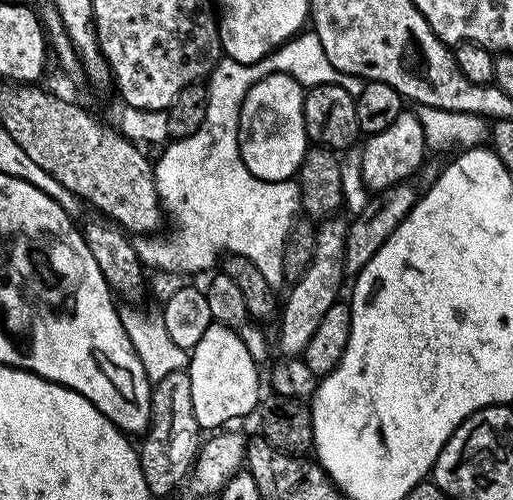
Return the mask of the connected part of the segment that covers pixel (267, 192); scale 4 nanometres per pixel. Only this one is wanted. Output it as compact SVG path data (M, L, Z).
M307 29L298 35L294 35L292 39L287 39L279 47L276 47L271 54L264 57L264 59L258 59L252 63L242 63L241 61L233 61L232 59L223 57L219 62L211 68L209 74L205 79L205 86L207 88L207 108L205 109L205 121L197 129L197 133L193 133L189 137L184 139L176 139L166 144L163 156L158 160L154 160L153 166L155 169L155 184L157 185L157 193L159 194L160 204L165 212L168 220L172 219L175 224L171 227L171 232L168 235L160 234L158 237L143 237L135 243L135 251L139 254L139 261L143 264L144 268L151 269L156 267L159 271L176 271L179 275L195 275L198 271L210 272L211 266L216 263L217 260L224 253L230 253L232 255L240 255L245 257L249 261L253 261L253 265L257 265L257 269L261 269L261 277L265 277L265 281L269 281L269 285L273 289L279 289L279 286L284 286L285 280L283 278L283 270L281 269L281 257L283 256L283 246L287 240L287 235L292 229L293 224L296 222L297 212L300 210L299 205L299 185L298 182L291 179L282 179L281 181L265 181L261 177L253 177L253 173L249 173L249 169L245 165L245 161L241 157L239 152L239 110L241 105L245 101L245 97L249 93L249 89L253 89L253 85L257 85L257 81L261 81L265 77L270 75L288 75L298 81L298 83L305 89L316 87L317 85L341 85L341 89L345 89L345 93L357 96L361 93L361 89L364 85L364 80L358 79L355 75L349 73L341 73L341 69L337 69L333 65L333 61L329 61L329 57L325 57L325 49L321 49L321 41L316 37L314 30Z

